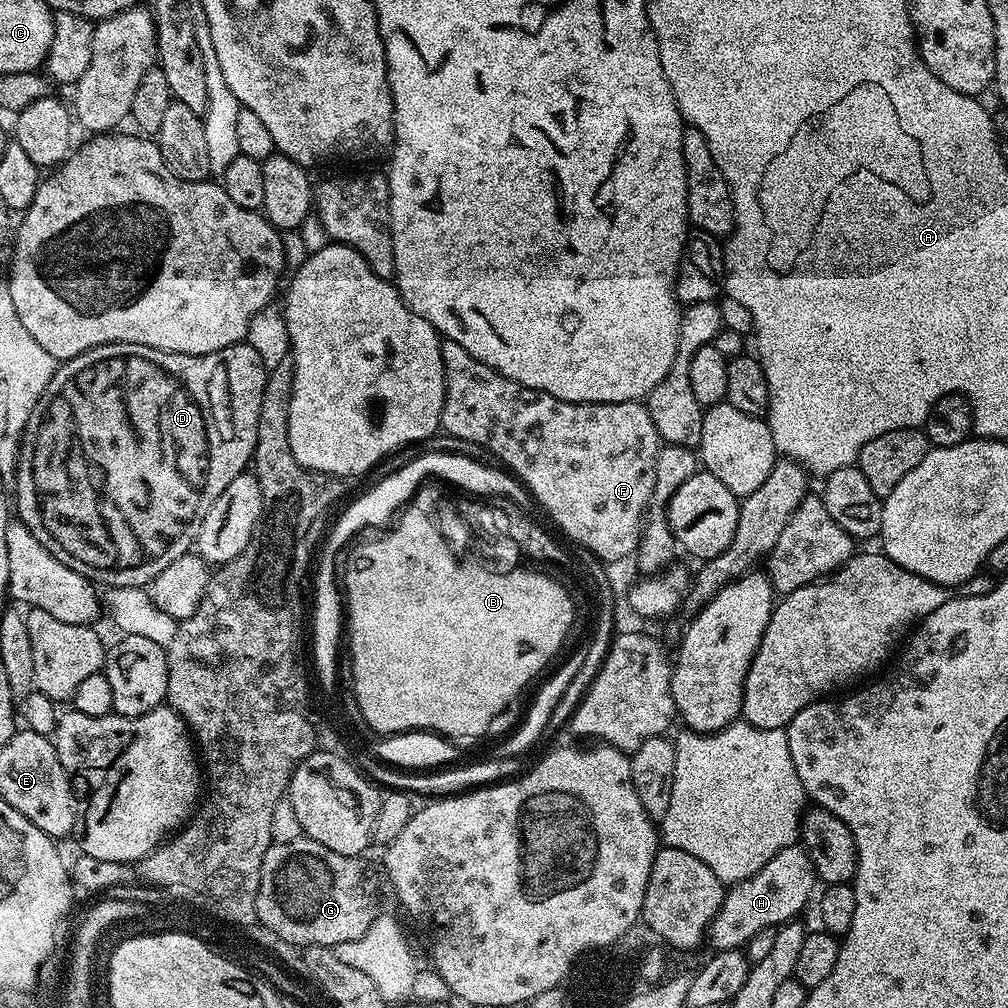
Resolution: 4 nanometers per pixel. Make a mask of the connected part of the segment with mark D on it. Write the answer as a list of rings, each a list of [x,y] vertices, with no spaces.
[[[246,342],[231,344],[201,356],[174,354],[141,344],[103,344],[63,361],[38,398],[20,436],[20,461],[16,464],[14,477],[15,515],[30,530],[30,534],[38,538],[40,545],[54,558],[58,558],[58,562],[62,562],[62,566],[70,566],[70,570],[82,574],[97,585],[136,589],[151,584],[155,576],[162,574],[162,570],[174,562],[174,558],[189,555],[202,526],[202,518],[206,518],[218,494],[222,494],[222,490],[234,482],[236,475],[253,463],[252,455],[258,442],[259,414],[267,377],[268,369],[264,367],[262,358],[258,358],[258,354]]]

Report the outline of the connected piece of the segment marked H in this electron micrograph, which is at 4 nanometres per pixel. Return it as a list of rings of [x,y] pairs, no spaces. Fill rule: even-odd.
[[[794,843],[778,850],[778,854],[770,858],[770,862],[766,862],[766,866],[758,870],[758,874],[740,880],[725,891],[722,906],[712,919],[710,944],[712,940],[713,949],[716,950],[743,949],[748,940],[758,934],[758,930],[777,929],[781,924],[797,919],[801,915],[799,912],[807,906],[812,891],[813,896],[817,891],[816,887],[818,888],[816,872],[812,869],[805,848]]]

